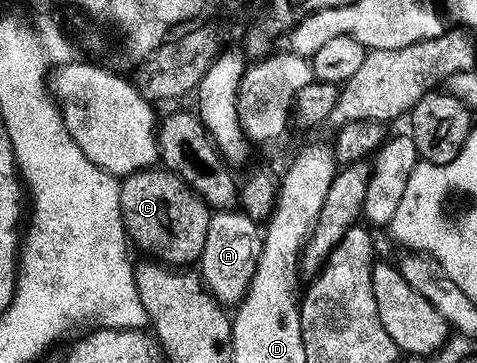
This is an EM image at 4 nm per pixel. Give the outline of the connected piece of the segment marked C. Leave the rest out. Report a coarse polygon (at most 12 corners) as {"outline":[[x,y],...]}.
{"outline":[[164,167],[119,184],[132,244],[170,267],[200,258],[211,210]]}

